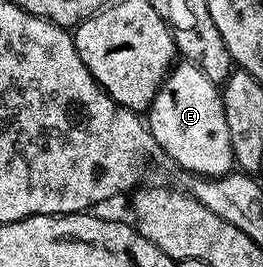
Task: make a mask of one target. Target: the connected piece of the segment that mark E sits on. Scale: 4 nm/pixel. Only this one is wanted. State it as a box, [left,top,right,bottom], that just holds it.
[147,61,234,178]

